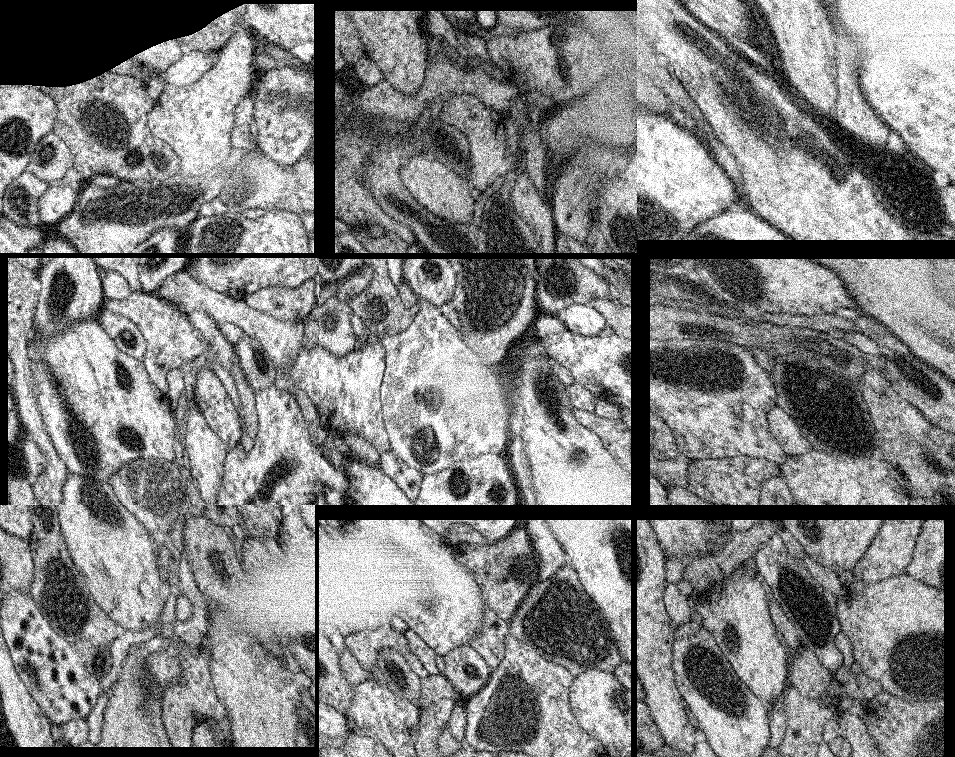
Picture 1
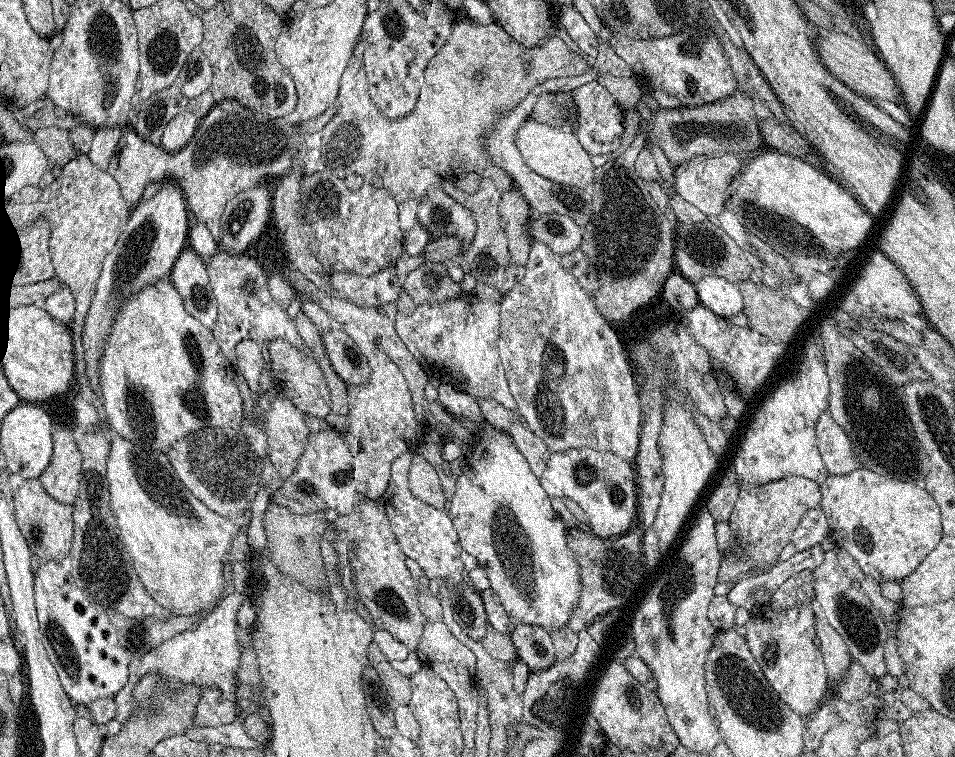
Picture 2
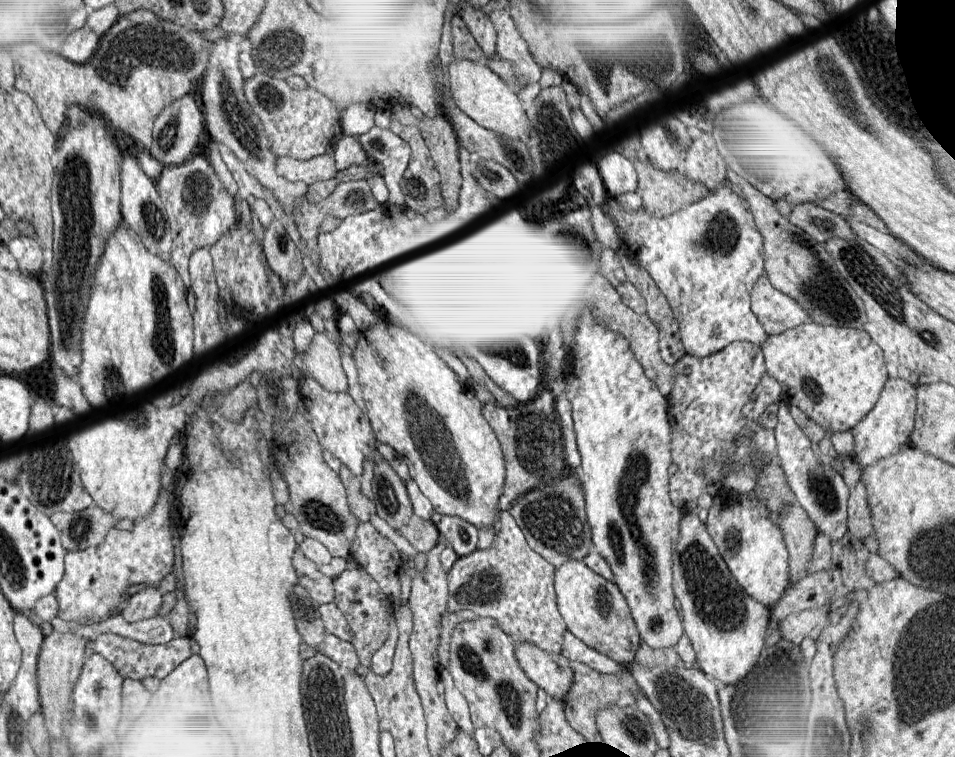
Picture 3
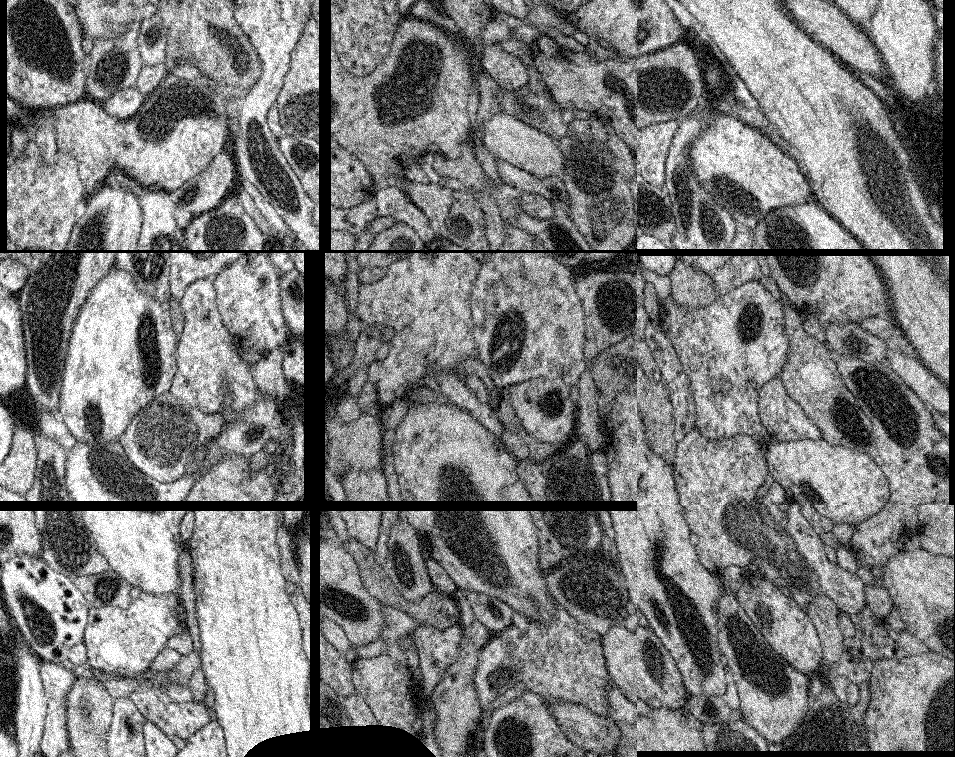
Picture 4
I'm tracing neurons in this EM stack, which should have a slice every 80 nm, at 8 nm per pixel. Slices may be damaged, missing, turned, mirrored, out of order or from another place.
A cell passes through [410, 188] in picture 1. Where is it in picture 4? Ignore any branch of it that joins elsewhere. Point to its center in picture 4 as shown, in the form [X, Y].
[509, 140]

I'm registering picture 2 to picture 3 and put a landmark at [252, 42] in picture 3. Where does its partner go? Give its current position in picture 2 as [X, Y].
[322, 136]

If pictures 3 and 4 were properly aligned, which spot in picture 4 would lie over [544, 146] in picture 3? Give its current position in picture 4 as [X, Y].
[571, 171]

